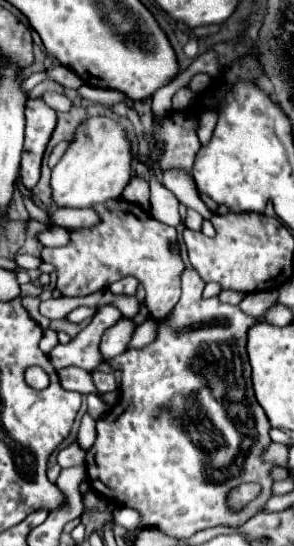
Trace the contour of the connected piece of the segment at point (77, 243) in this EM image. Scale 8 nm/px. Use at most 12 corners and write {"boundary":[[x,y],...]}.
{"boundary":[[121,196],[43,248],[63,296],[135,276],[151,318],[181,296],[175,228]]}

